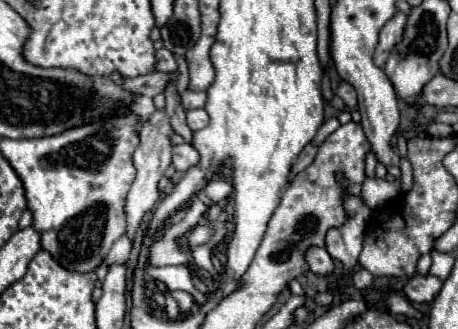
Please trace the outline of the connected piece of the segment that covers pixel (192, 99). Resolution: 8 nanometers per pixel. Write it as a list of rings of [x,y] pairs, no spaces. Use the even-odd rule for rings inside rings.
[[[183,92],[181,94],[181,104],[183,104],[183,110],[193,110],[193,108],[203,108],[205,106],[205,100],[207,96],[203,92]]]

